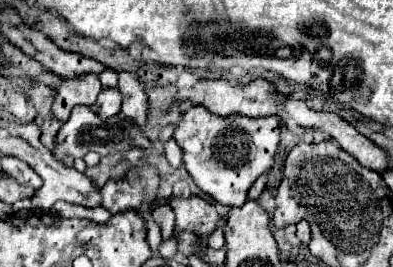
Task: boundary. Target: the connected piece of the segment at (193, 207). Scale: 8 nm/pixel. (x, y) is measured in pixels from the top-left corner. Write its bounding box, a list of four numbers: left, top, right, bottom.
[167,195,219,237]

